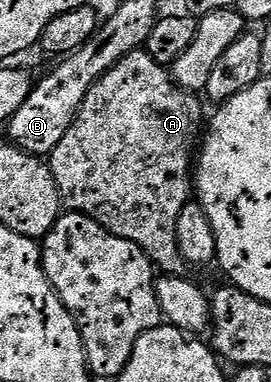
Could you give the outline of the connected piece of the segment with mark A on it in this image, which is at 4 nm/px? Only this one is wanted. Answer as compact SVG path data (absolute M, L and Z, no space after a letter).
M144 50L132 52L127 54L127 58L123 58L115 66L111 66L111 70L107 70L107 74L103 74L103 78L99 78L99 82L95 82L95 86L91 86L87 98L83 98L83 106L79 110L71 130L67 130L67 134L63 134L63 142L59 142L59 146L55 146L55 150L47 157L49 169L53 172L57 189L61 195L62 205L68 211L82 212L83 215L89 216L95 222L103 225L111 234L115 234L119 238L127 238L127 242L135 242L135 246L142 248L154 265L165 274L181 274L187 268L185 259L181 257L177 241L177 219L183 206L190 203L195 192L195 149L198 147L199 137L203 132L201 104L197 100L200 99L194 93L177 85L166 65L155 62L155 58L151 58Z

